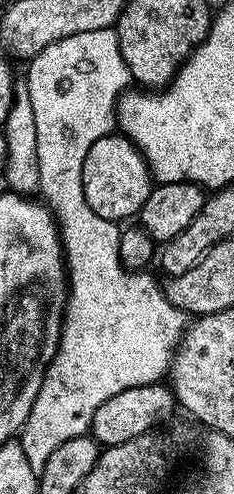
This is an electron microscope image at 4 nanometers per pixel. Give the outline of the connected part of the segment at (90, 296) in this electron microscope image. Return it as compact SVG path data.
M115 29L66 36L42 48L27 66L38 138L39 193L60 228L69 288L60 348L48 365L20 438L30 464L39 472L58 444L91 431L98 408L110 396L118 396L126 388L160 382L163 374L165 377L171 371L176 347L190 318L170 304L163 285L156 283L151 273L124 269L120 259L121 227L86 204L82 188L86 152L90 152L94 140L113 133L120 95L132 82Z

